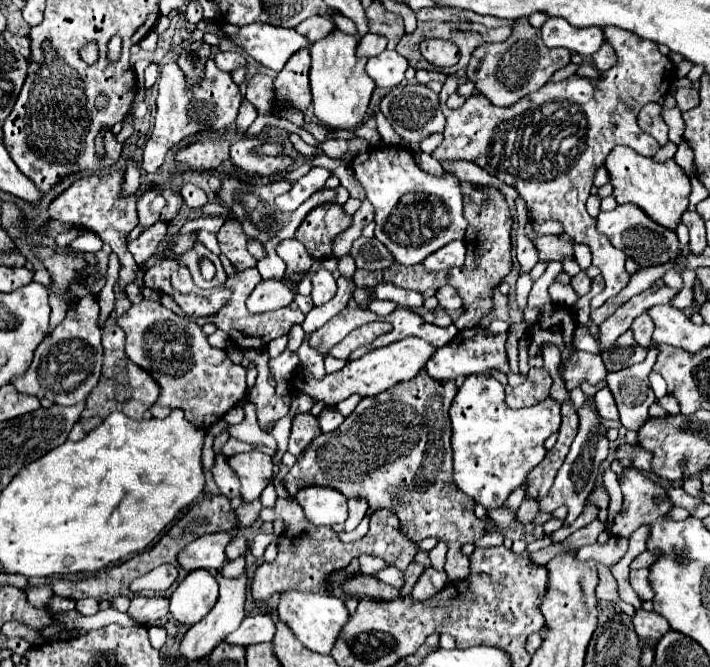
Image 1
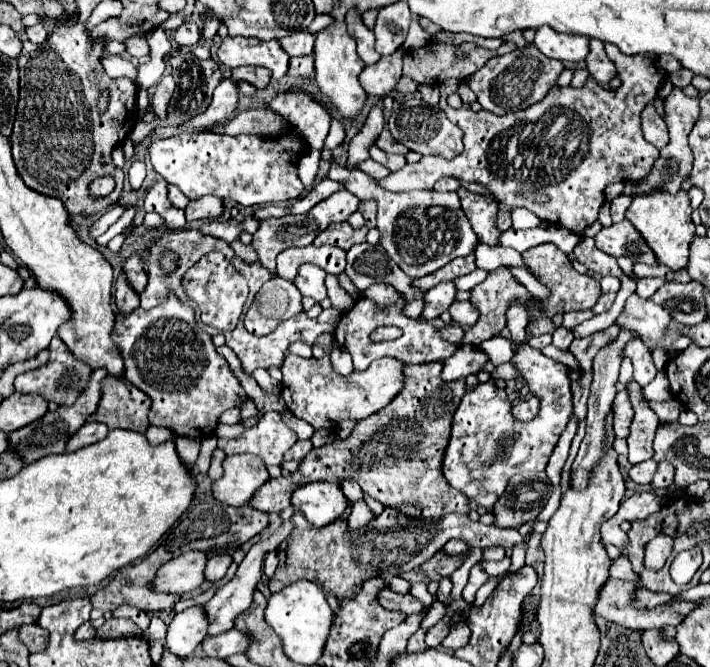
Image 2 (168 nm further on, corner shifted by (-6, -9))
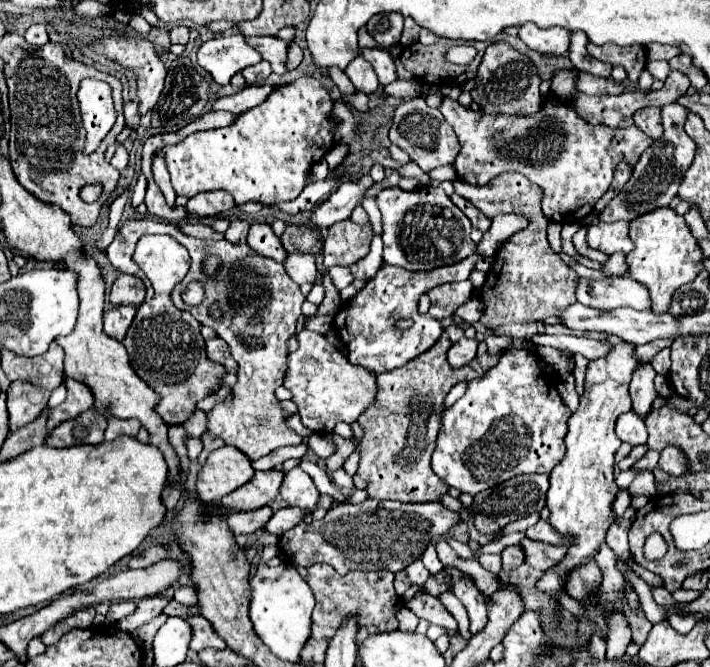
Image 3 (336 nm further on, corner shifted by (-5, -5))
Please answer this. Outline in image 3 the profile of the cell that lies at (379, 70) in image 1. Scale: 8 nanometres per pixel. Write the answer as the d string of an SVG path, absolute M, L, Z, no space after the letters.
M359 53L345 69L345 75L351 79L351 83L355 85L357 91L363 91L367 95L375 93L379 89L379 81L375 77L375 71L371 69L371 65L363 59L363 55Z

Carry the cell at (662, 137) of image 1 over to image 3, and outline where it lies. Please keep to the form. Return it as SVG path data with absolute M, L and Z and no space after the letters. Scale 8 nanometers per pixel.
M645 107L639 109L633 115L633 123L651 139L659 139L663 135L663 125L661 125L661 109L659 107Z

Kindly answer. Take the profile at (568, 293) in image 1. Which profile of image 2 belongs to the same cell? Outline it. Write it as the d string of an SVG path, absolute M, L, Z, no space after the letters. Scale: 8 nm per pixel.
M512 267L512 271L514 271L516 279L522 281L522 285L532 293L534 299L538 299L538 301L546 301L546 299L550 297L550 289L548 289L546 285L542 285L538 279L530 279L530 275L528 275L524 269L520 269L520 267Z

